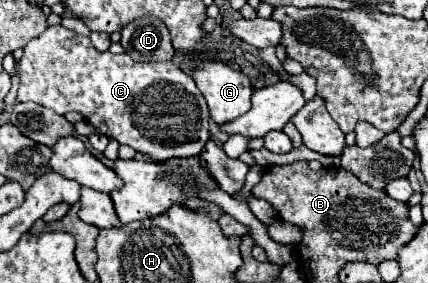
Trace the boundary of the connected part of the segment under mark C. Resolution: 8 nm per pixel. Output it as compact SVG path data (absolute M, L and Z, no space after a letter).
M63 25L47 27L45 33L33 37L23 47L23 57L19 61L19 101L33 101L41 107L49 107L59 115L67 111L77 111L95 125L103 135L117 139L121 145L133 147L137 153L147 153L153 159L167 161L173 157L193 157L199 155L205 141L209 141L209 109L207 101L197 89L191 75L187 75L173 61L163 63L137 63L131 61L127 53L113 55L109 51L97 51L89 37L81 37Z

